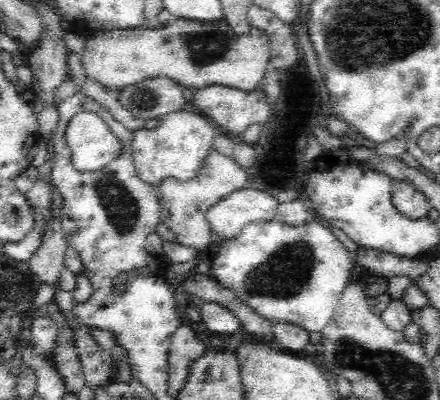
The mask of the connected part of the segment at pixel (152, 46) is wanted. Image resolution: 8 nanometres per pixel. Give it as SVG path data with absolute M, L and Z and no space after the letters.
M174 19L158 29L132 31L98 31L88 35L86 49L80 53L86 77L104 85L110 91L136 85L146 79L172 79L190 93L206 87L232 87L254 91L260 87L272 47L266 31L250 29L246 35L236 35L226 19L214 23L198 23L192 19Z

